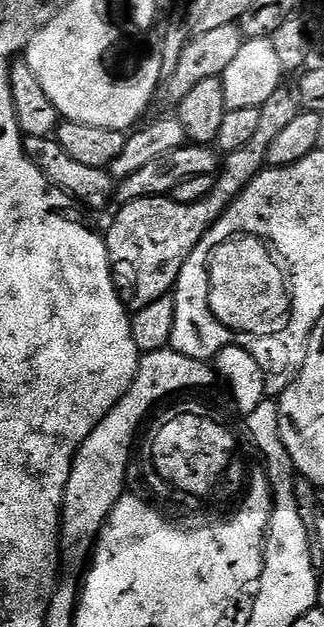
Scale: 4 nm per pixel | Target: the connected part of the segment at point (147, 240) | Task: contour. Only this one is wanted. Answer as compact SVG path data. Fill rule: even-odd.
M281 85L277 89L277 93L273 93L273 97L269 97L267 104L259 108L261 121L255 136L242 149L233 149L226 152L225 166L218 172L215 188L208 193L205 199L198 199L196 203L179 203L176 199L170 197L154 195L137 201L129 201L118 208L120 211L116 213L111 228L105 231L105 238L107 241L107 256L111 262L111 276L115 282L119 300L122 301L128 312L134 313L145 309L145 305L157 301L157 297L172 294L175 282L179 280L179 274L189 257L189 253L193 253L193 249L199 244L204 233L222 217L224 211L239 196L240 191L245 190L264 171L267 167L269 144L275 140L277 133L282 133L291 124L293 117L297 117L300 110L301 100L298 94L292 88L290 91L287 85Z

